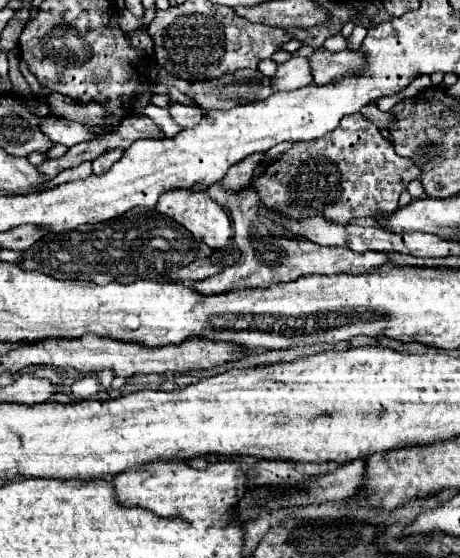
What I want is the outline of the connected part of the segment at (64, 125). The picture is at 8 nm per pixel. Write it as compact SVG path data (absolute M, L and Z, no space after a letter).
M48 119L46 123L42 123L42 131L54 143L62 143L66 147L74 147L74 145L90 141L94 137L94 135L90 135L88 127L84 127L82 123L76 123L76 121L68 121L68 119Z

